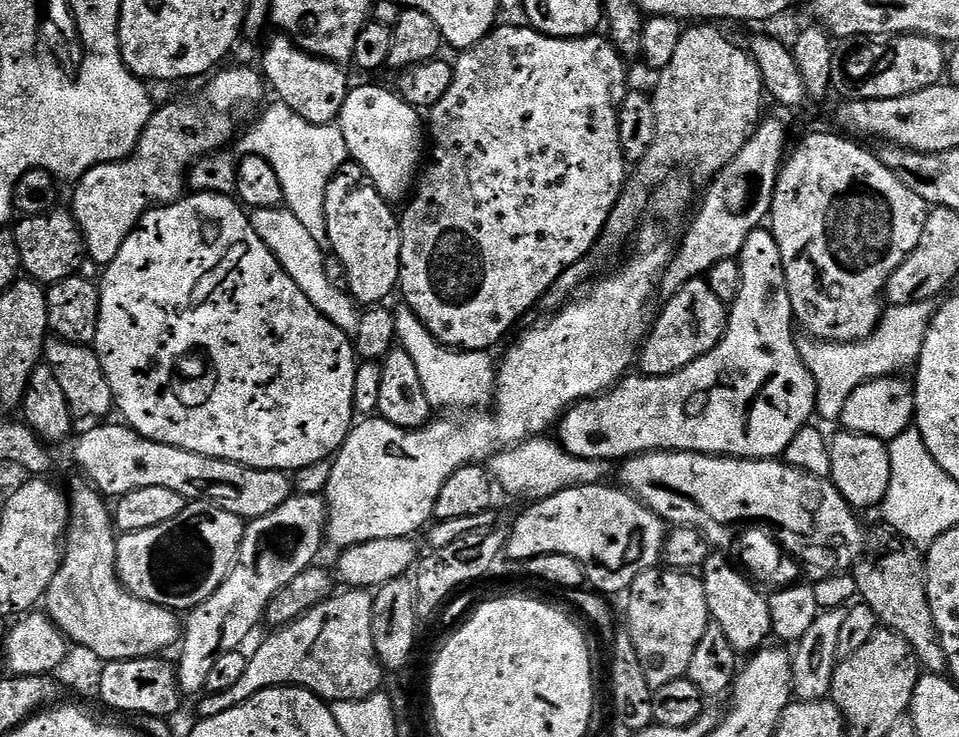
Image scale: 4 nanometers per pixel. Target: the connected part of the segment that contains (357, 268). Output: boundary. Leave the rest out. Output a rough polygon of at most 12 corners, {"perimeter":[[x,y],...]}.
{"perimeter":[[362,166],[326,190],[331,255],[357,305],[400,282],[400,222]]}

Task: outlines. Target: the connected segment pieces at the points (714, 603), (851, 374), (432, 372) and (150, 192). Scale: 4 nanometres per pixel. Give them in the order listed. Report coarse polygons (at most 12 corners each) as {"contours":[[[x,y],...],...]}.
{"contours":[[[724,554],[702,579],[711,619],[734,650],[772,636],[768,596]],[[937,305],[891,306],[865,340],[801,335],[815,415],[920,359]],[[406,306],[399,347],[433,409],[493,403],[493,353],[447,348]],[[257,69],[153,111],[126,159],[75,181],[86,256],[106,266],[189,168],[237,139]]]}

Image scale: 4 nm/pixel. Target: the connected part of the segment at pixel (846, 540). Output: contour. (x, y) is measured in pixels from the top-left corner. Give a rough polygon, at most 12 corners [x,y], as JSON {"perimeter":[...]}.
{"perimeter":[[644,452],[619,483],[661,520],[725,539],[776,520],[812,578],[865,555],[831,479],[783,459]]}

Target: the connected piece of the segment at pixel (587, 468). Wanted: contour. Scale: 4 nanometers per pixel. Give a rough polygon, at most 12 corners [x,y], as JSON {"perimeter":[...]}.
{"perimeter":[[552,438],[496,453],[504,492],[553,496],[603,484],[613,461],[578,458]]}

